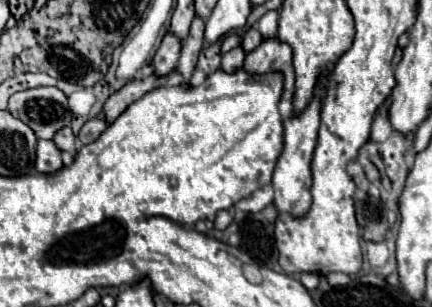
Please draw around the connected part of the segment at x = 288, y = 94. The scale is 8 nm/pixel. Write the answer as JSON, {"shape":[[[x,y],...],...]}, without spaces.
{"shape":[[[277,38],[263,40],[257,50],[245,56],[243,70],[247,74],[267,74],[267,72],[281,72],[283,74],[283,94],[281,94],[281,106],[285,110],[285,118],[291,112],[291,100],[295,92],[295,72],[291,62],[291,48]]]}

